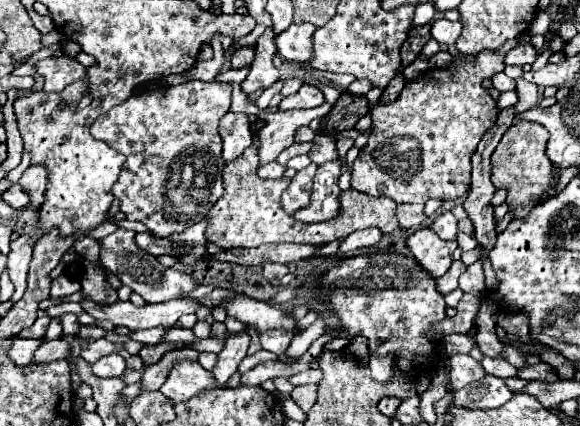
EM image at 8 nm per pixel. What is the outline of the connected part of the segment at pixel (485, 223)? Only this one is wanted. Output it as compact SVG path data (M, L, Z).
M513 106L501 110L501 112L499 112L499 118L497 118L497 122L495 122L495 128L491 128L491 132L483 136L483 142L479 144L477 152L473 154L471 190L469 190L469 194L467 194L467 200L463 202L465 212L469 214L469 218L471 218L473 224L475 224L475 238L477 238L477 242L479 242L487 252L495 246L495 236L497 236L497 232L495 232L495 222L493 222L493 210L495 210L495 208L493 208L493 204L491 204L491 198L493 198L493 194L495 194L495 186L491 184L491 160L489 160L489 156L493 154L497 142L499 142L501 136L505 134L505 130L513 124L513 118L515 118L515 108L513 108Z

